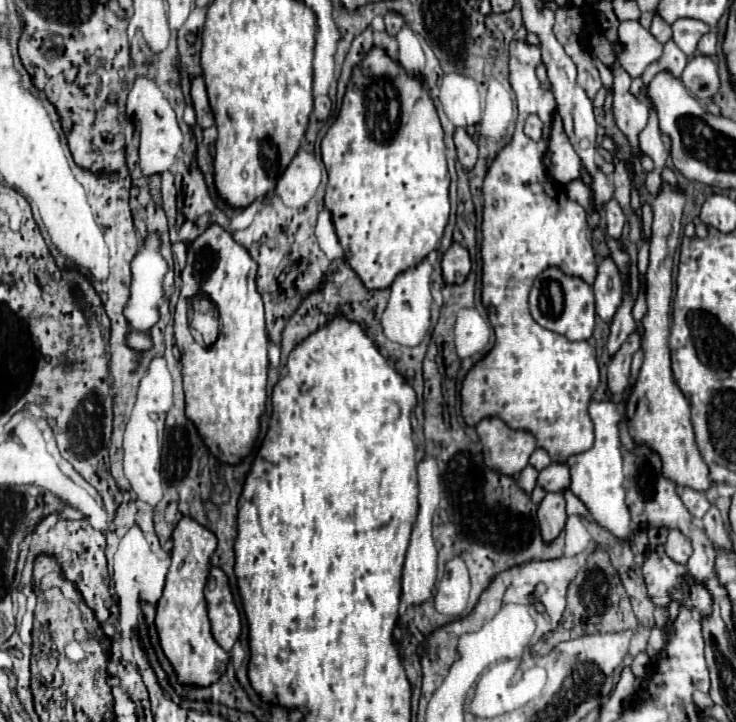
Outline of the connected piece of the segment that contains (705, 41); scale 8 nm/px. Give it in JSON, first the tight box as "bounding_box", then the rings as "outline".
{"bounding_box":[698,32,718,56],"outline":[[[708,32],[702,36],[700,44],[698,44],[698,50],[706,56],[714,56],[716,54],[716,44],[718,44],[718,38],[716,38],[716,32]]]}

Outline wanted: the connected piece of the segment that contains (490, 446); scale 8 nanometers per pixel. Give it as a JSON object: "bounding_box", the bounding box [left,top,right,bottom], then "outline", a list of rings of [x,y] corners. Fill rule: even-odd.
{"bounding_box":[476,416,536,474],"outline":[[[496,416],[482,418],[476,432],[482,442],[486,464],[500,474],[520,474],[536,450],[536,438],[532,432],[512,430],[502,418]]]}

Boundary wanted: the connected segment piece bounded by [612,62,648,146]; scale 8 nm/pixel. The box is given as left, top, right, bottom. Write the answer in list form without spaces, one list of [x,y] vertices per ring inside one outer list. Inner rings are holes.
[[[614,66],[614,104],[612,114],[620,132],[632,146],[638,146],[638,134],[648,124],[648,106],[630,92],[632,78],[618,66]]]

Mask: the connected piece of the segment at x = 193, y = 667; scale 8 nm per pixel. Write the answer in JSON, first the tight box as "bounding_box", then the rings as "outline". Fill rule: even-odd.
{"bounding_box":[156,516,230,686],"outline":[[[184,516],[178,522],[172,538],[174,538],[172,564],[166,576],[164,594],[158,600],[156,608],[156,628],[160,644],[182,684],[210,686],[210,682],[216,682],[222,676],[230,660],[230,654],[222,650],[212,636],[206,598],[204,598],[206,578],[210,572],[210,558],[216,552],[218,540],[214,532],[210,532],[190,516]]]}

